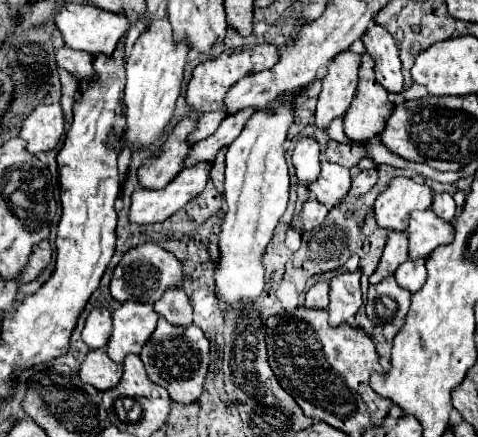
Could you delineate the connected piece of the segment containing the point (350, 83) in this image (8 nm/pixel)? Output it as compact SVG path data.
M344 51L330 61L328 73L322 79L322 91L314 113L318 129L326 129L336 117L344 117L348 111L356 91L358 65L360 55L352 51Z

